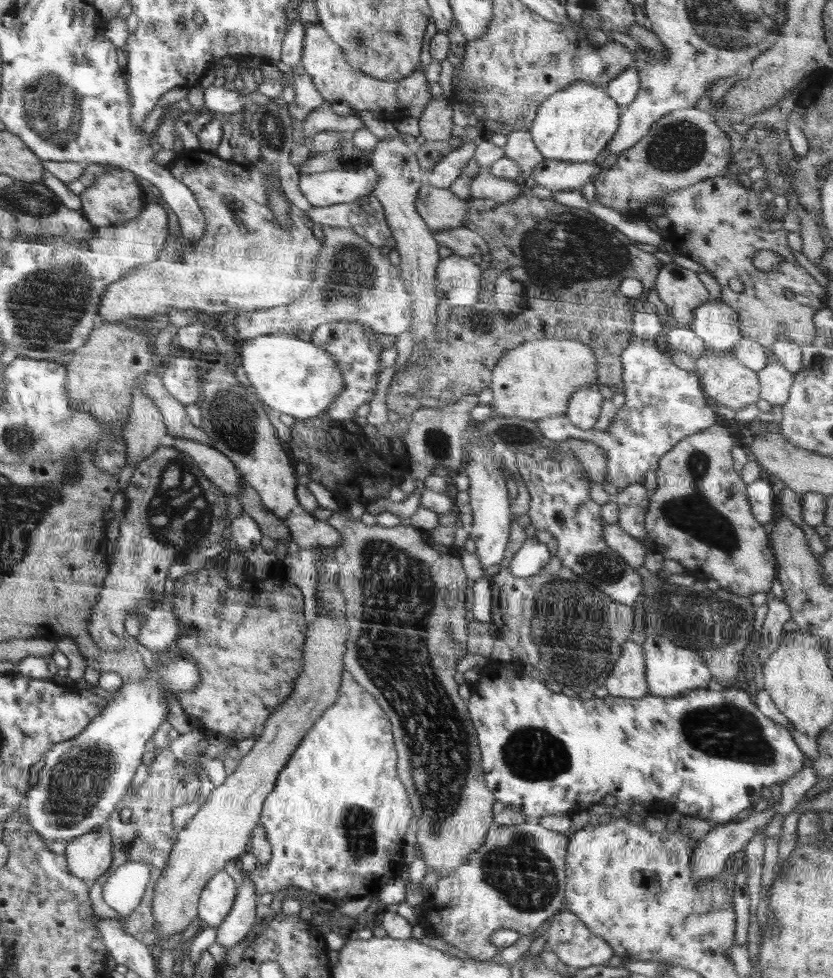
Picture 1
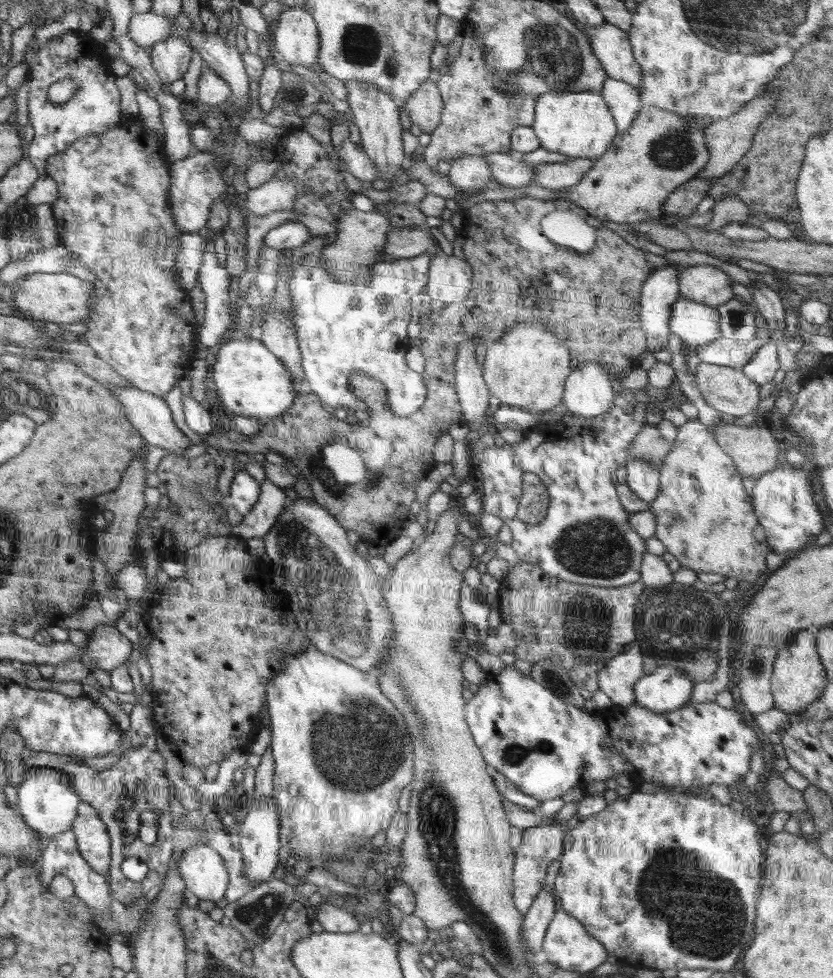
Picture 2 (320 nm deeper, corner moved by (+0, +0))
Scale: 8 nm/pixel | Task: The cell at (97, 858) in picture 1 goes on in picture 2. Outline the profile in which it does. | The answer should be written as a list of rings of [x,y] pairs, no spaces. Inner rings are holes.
[[[83,803],[72,829],[80,856],[94,872],[107,876],[111,860],[111,838],[99,812],[90,804]]]

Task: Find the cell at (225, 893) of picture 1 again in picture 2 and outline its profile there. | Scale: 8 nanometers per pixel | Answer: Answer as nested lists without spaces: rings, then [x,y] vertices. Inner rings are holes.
[[[202,843],[193,846],[182,858],[178,873],[184,878],[187,892],[196,900],[223,904],[229,874],[226,874],[224,859],[217,850]]]

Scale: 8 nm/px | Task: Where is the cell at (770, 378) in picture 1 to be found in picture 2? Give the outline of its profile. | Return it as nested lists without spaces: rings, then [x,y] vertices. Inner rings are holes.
[[[772,341],[765,343],[754,356],[751,356],[750,362],[742,367],[743,374],[761,387],[772,382],[776,371],[780,368],[779,361],[776,344]]]

